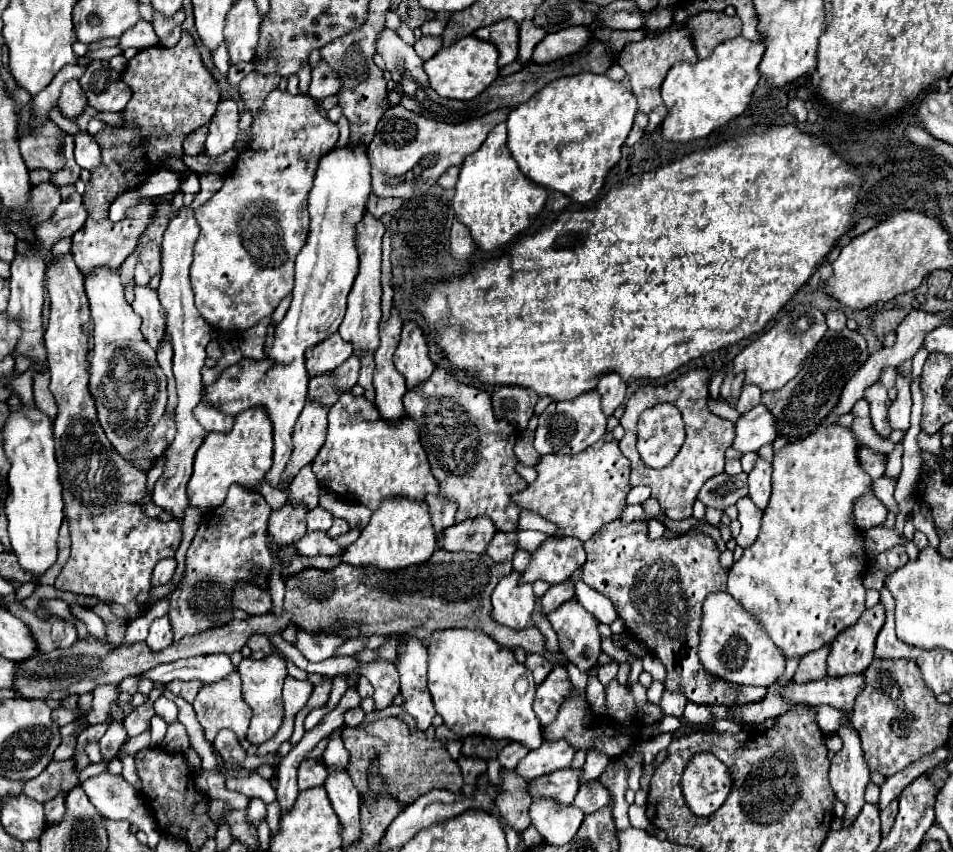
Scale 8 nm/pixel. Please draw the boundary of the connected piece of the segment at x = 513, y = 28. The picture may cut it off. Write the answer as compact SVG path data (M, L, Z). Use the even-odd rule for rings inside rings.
M505 19L493 23L489 27L481 27L473 33L477 39L489 41L499 51L499 67L505 67L517 59L519 53L519 25L513 19Z

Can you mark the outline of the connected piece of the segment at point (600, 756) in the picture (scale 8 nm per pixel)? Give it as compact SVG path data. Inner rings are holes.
M591 751L586 756L586 762L583 766L583 774L580 780L580 786L590 780L599 778L599 775L604 771L610 759L603 753Z

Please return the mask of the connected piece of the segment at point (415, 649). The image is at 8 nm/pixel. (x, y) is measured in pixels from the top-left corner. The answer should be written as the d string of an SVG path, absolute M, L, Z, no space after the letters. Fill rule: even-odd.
M405 637L401 649L399 649L399 661L397 661L397 671L399 671L399 677L401 677L401 695L403 695L403 705L395 705L387 707L383 710L375 710L366 714L360 727L365 727L377 719L383 717L398 716L407 713L415 719L415 727L419 731L425 731L429 725L431 725L431 719L435 717L435 709L433 709L433 699L429 695L429 689L427 689L427 647L421 639L417 637Z

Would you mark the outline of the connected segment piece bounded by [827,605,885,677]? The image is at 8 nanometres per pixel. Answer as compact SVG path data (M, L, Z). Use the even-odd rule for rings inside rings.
M875 605L863 611L861 619L845 629L833 643L827 657L827 675L843 677L851 673L863 673L873 661L875 637L885 621L885 609Z

